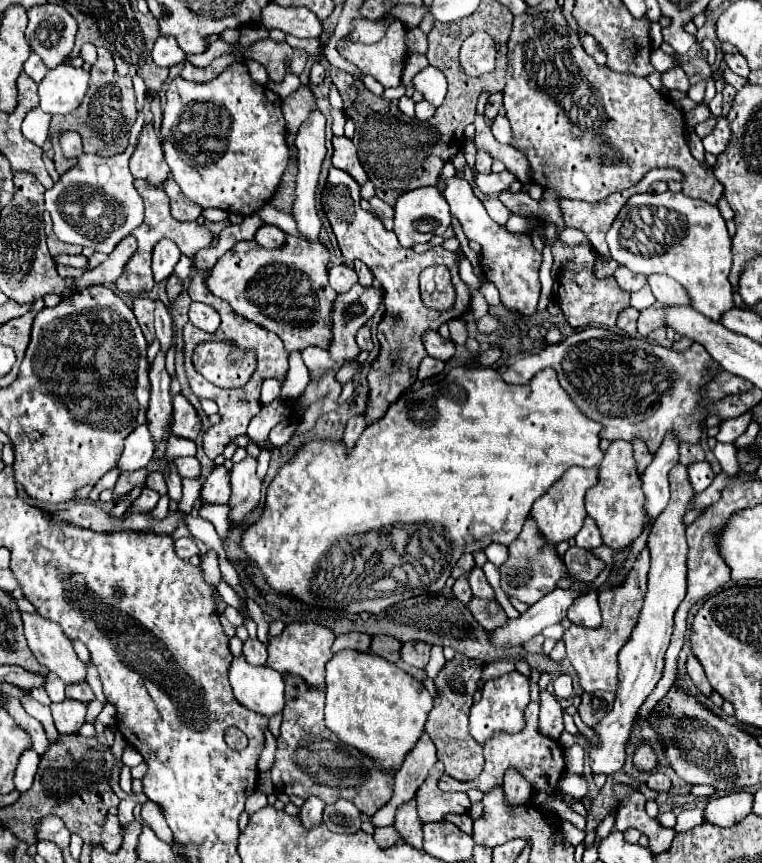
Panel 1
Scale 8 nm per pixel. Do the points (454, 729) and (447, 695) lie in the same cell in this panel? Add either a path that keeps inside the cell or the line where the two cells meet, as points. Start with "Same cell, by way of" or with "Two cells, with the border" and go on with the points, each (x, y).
Same cell, by way of (445, 708)

